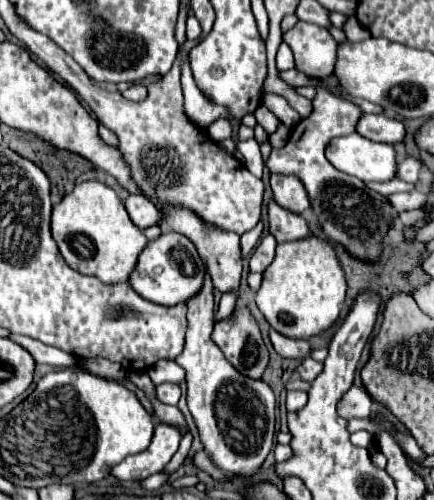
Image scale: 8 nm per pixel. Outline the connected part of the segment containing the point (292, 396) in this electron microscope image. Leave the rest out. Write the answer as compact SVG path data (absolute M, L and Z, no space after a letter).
M289 391L287 393L287 411L299 411L307 401L305 391Z

